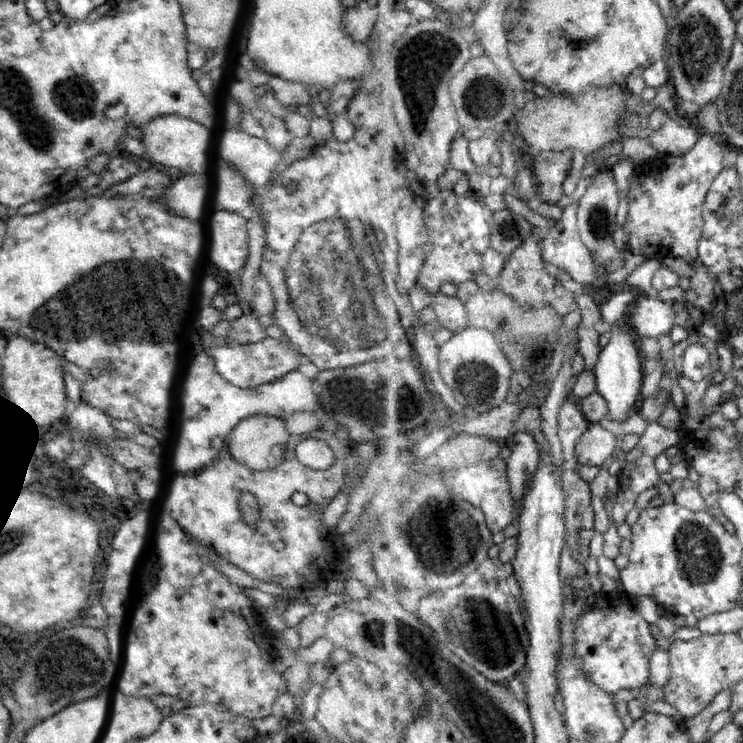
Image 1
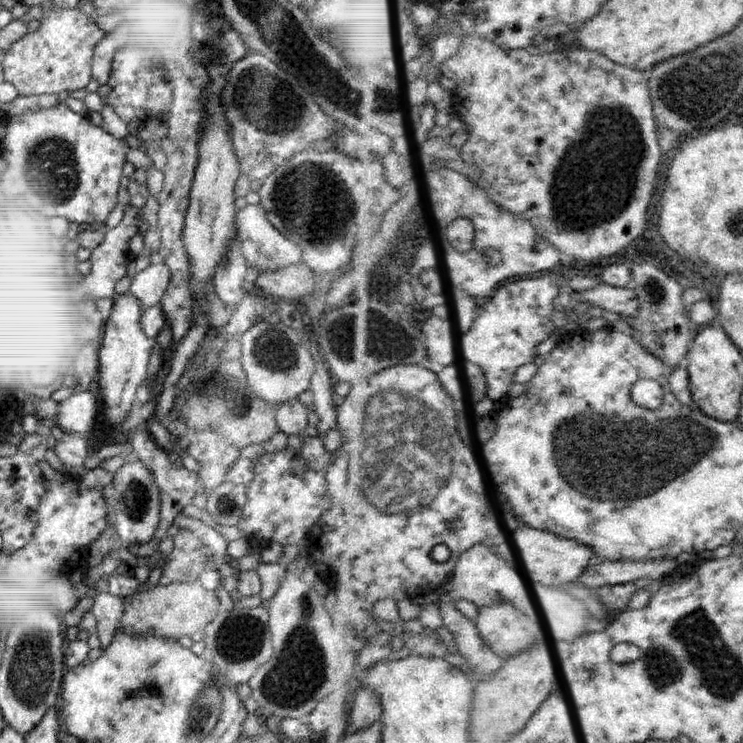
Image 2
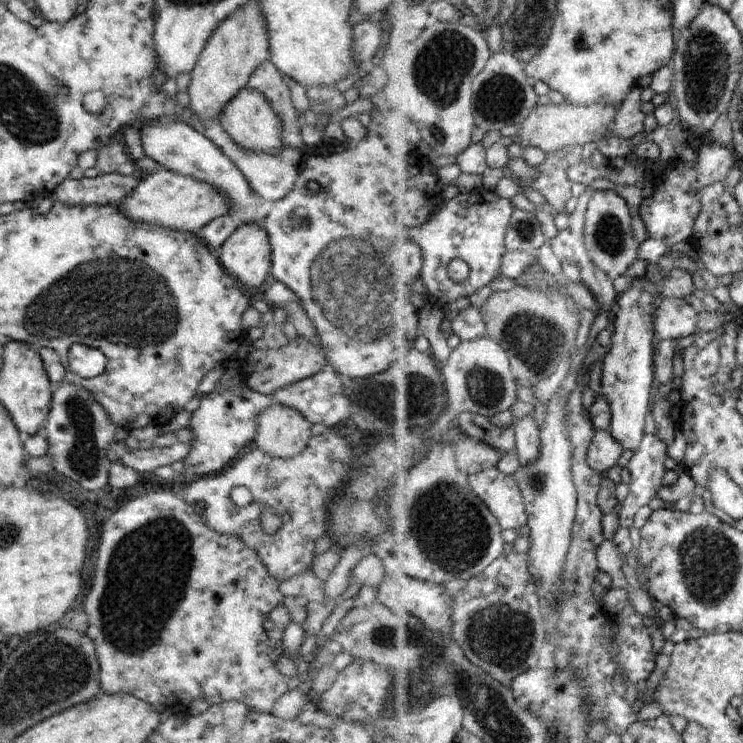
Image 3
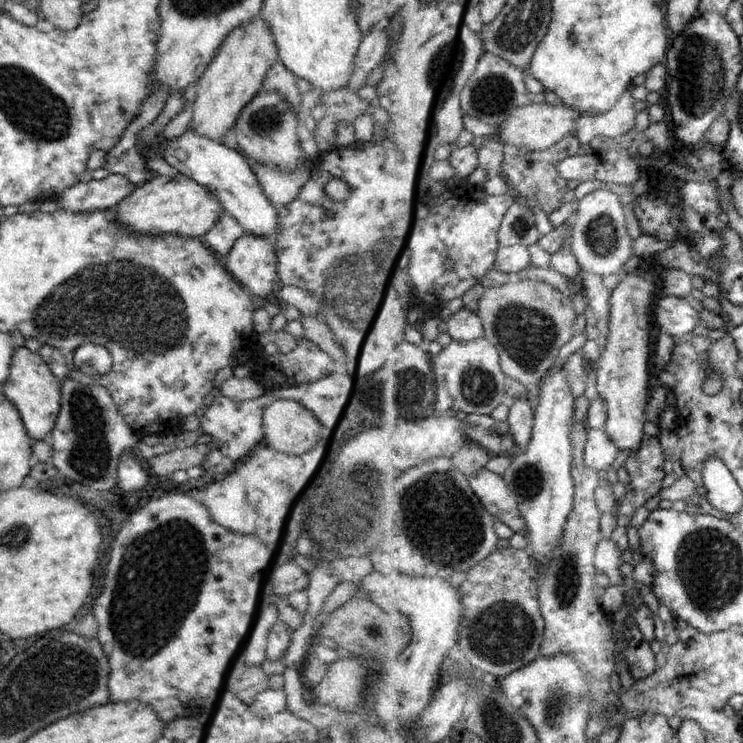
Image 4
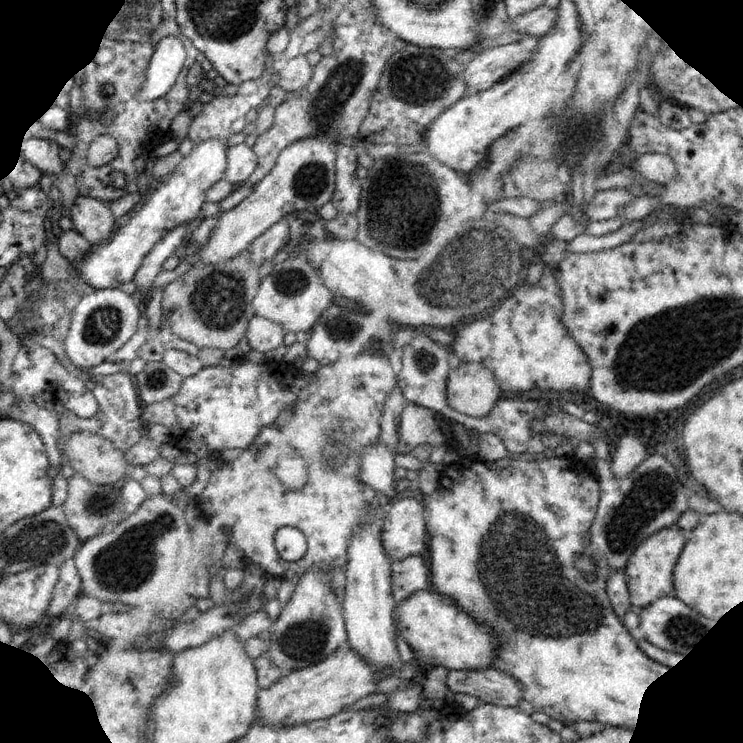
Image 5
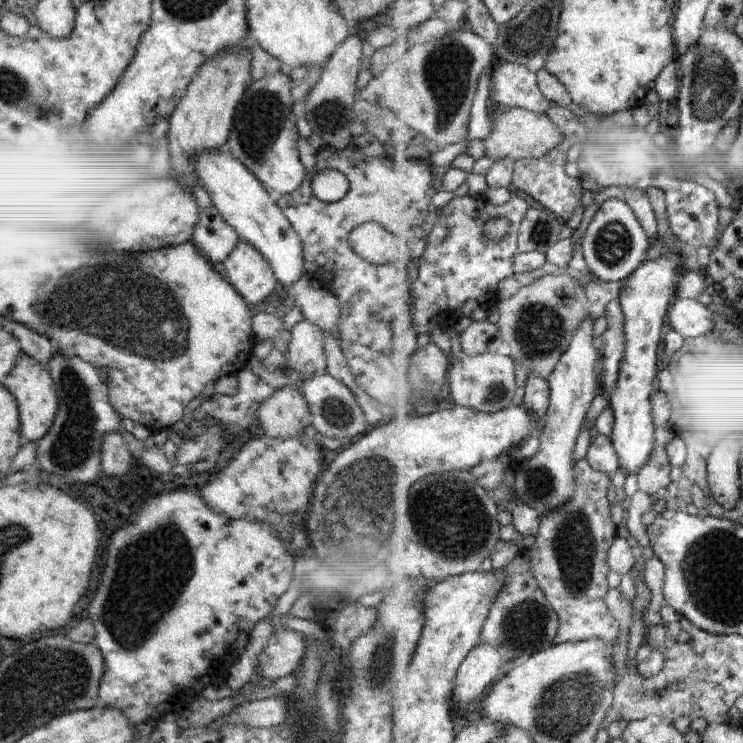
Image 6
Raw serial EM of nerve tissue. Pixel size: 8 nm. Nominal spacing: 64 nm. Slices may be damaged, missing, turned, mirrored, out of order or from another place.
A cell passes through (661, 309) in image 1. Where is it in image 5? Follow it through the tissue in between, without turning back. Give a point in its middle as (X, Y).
(90, 217)

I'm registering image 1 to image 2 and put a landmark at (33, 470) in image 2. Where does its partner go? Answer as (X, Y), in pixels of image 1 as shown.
(705, 258)

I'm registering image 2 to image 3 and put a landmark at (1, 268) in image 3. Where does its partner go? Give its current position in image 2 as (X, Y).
(729, 492)

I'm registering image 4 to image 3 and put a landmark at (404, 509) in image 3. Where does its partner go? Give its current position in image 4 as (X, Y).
(393, 505)

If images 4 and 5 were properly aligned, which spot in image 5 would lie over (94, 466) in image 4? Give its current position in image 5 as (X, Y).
(653, 479)

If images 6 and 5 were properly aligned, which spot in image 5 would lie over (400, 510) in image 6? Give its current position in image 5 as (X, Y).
(435, 245)

